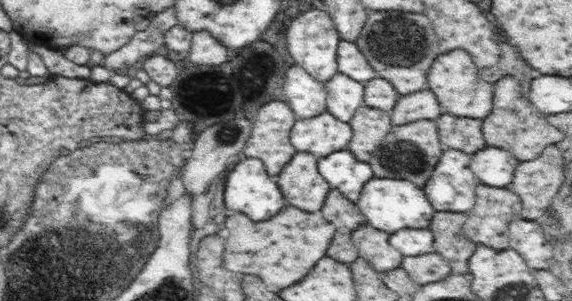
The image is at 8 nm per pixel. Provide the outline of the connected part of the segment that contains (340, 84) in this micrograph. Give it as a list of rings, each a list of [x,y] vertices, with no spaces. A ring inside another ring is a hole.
[[[338,72],[331,80],[324,82],[326,87],[327,111],[339,121],[348,123],[359,107],[364,105],[364,84]]]

